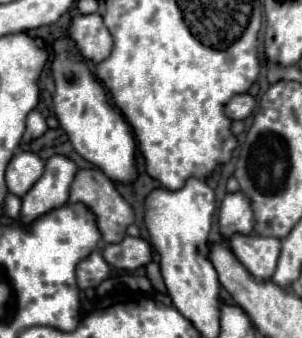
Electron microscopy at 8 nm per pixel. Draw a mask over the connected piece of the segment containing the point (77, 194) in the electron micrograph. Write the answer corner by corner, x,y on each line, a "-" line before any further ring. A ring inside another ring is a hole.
80,169
70,185
70,201
84,203
98,217
98,227
102,231
104,243
120,243
126,235
126,227
134,223
134,211
126,199
118,193
114,183
100,169

